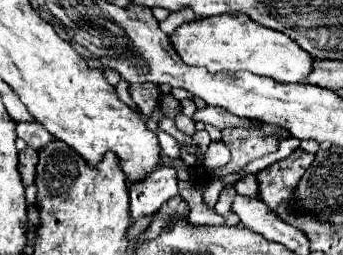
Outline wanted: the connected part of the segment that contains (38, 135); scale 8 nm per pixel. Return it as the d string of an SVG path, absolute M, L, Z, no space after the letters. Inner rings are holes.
M17 122L17 136L23 138L27 142L27 146L31 148L39 148L45 146L47 142L51 142L51 134L47 130L43 130L43 126L39 126L37 122Z

